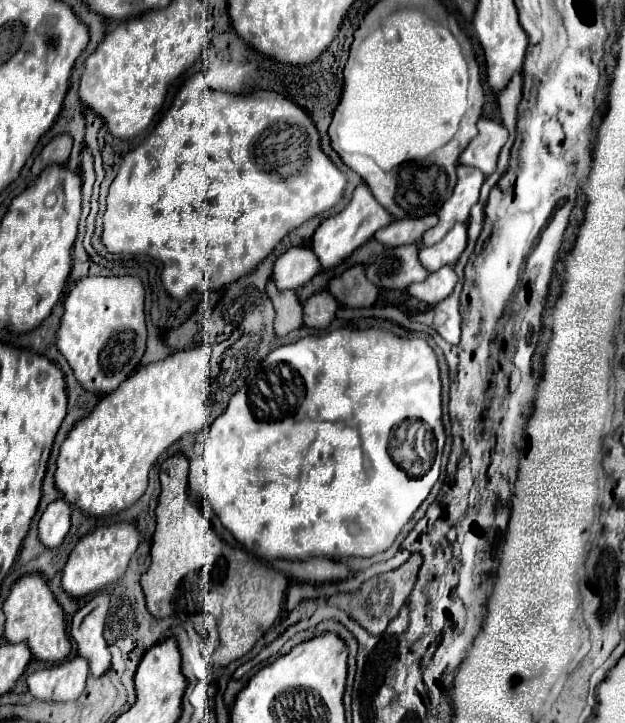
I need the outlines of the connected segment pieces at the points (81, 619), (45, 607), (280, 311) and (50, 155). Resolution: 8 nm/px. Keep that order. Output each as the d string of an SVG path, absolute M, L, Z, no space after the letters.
M108 594L94 596L84 608L80 608L74 614L70 628L70 634L78 644L78 654L88 660L90 674L94 678L102 676L110 668L110 652L102 636L108 604L110 604Z
M40 574L22 576L10 590L4 602L6 614L6 630L4 636L8 642L26 642L32 654L42 662L58 662L64 660L70 652L70 642L66 638L66 622L60 604L50 592L46 580Z
M272 280L266 284L266 292L274 304L276 318L274 318L274 332L276 336L286 336L292 330L298 330L302 326L302 304L298 302L296 294L292 290L278 290Z
M66 134L56 136L54 140L50 140L44 150L38 154L38 158L34 160L32 172L40 172L42 168L50 166L50 164L66 164L68 156L70 156L70 148L72 148L72 140Z

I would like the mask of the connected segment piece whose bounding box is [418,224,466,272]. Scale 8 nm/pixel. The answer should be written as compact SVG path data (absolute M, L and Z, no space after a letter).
M454 224L454 228L434 246L420 244L418 258L428 272L434 272L446 264L456 264L458 256L466 248L466 224Z

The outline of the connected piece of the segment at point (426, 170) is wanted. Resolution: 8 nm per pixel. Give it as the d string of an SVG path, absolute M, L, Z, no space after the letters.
M436 14L438 20L448 26L452 30L452 34L458 38L458 42L462 44L464 48L464 54L470 62L470 86L468 86L468 110L460 122L460 130L458 134L440 150L436 150L434 154L430 154L428 158L424 160L418 160L418 162L410 162L410 168L406 166L404 170L394 170L394 172L384 172L372 158L368 156L362 156L362 154L346 154L342 150L338 150L338 144L332 144L334 150L338 152L338 156L342 158L342 162L346 166L350 166L354 172L358 172L362 176L362 180L368 184L370 192L374 194L374 198L394 216L394 218L424 218L428 214L436 214L442 204L450 198L450 192L454 190L454 184L456 184L456 166L458 166L458 156L462 154L462 150L470 144L470 140L476 136L476 122L482 114L482 104L484 104L484 92L482 92L482 84L480 84L480 72L478 72L478 64L474 60L474 54L468 52L468 38L466 34L458 28L454 16L450 14Z

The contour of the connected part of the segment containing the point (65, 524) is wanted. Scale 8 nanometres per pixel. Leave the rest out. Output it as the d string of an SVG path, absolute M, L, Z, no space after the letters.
M58 498L42 514L38 522L38 538L46 548L56 548L62 544L68 530L70 530L70 504Z

